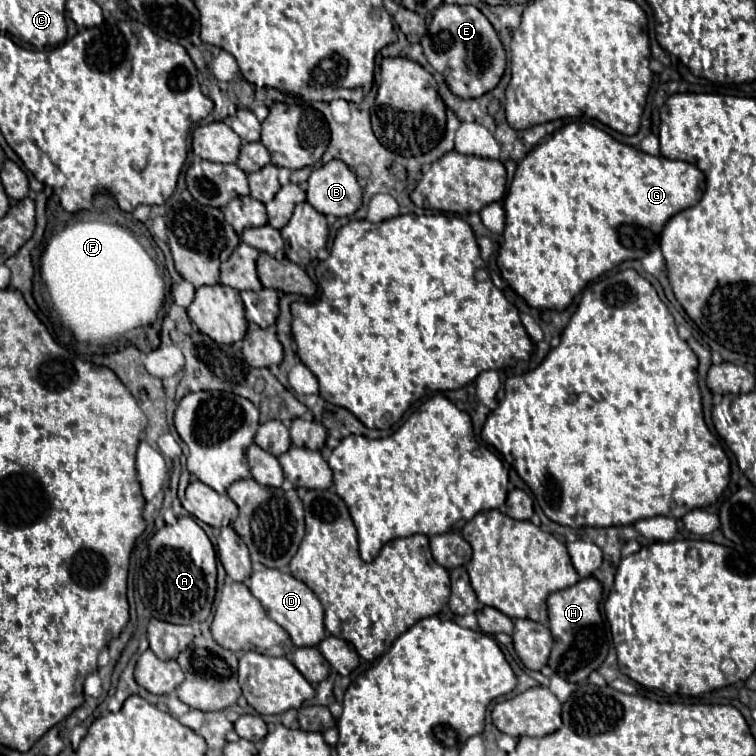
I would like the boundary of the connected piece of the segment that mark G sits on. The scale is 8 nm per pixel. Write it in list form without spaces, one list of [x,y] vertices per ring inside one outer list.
[[[573,121],[573,123],[567,123],[565,127],[561,127],[557,133],[553,133],[551,139],[539,143],[531,153],[527,153],[527,157],[517,165],[517,171],[515,171],[515,177],[513,177],[513,183],[509,187],[509,193],[503,201],[503,207],[505,207],[505,217],[507,217],[507,225],[505,225],[505,231],[503,231],[503,243],[501,243],[501,249],[499,249],[499,257],[497,257],[497,263],[499,263],[499,269],[501,269],[501,275],[503,279],[531,305],[531,307],[539,307],[539,309],[557,309],[557,311],[563,311],[571,305],[571,301],[575,299],[577,293],[581,293],[581,289],[589,283],[589,281],[595,281],[599,275],[607,273],[609,269],[613,269],[615,265],[619,265],[621,261],[627,261],[627,259],[643,259],[647,253],[659,249],[659,235],[661,235],[661,229],[663,225],[679,211],[687,209],[687,207],[693,207],[701,195],[705,191],[705,175],[691,163],[687,161],[671,161],[671,159],[665,159],[665,157],[655,157],[655,155],[649,155],[649,153],[643,153],[641,149],[637,147],[631,147],[631,145],[623,145],[619,141],[615,141],[609,133],[605,133],[603,129],[591,125],[591,123],[585,123],[585,121]]]

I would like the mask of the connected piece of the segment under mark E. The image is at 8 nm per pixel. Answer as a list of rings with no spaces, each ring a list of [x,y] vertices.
[[[443,3],[439,9],[435,9],[433,21],[427,29],[427,35],[421,39],[421,45],[427,61],[433,67],[443,67],[449,89],[461,99],[481,97],[483,93],[491,91],[505,71],[505,49],[489,19],[473,5]]]

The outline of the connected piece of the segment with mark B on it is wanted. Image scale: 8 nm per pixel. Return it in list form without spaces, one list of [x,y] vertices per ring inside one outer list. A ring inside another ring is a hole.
[[[333,159],[309,175],[307,201],[323,215],[347,217],[361,207],[363,187],[353,169]]]

